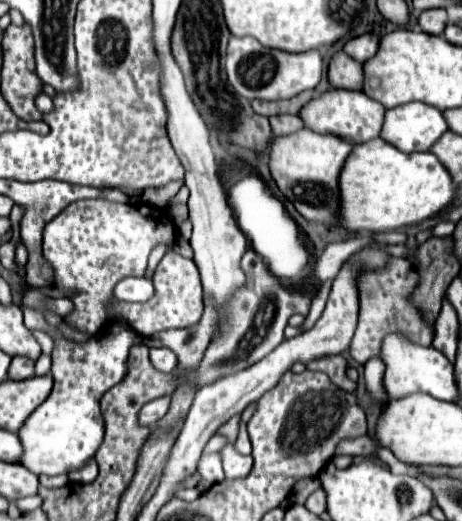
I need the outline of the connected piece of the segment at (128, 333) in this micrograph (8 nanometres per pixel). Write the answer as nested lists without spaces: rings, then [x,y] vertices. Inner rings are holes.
[[[44,311],[46,323],[54,329],[52,351],[52,377],[54,389],[50,397],[26,419],[26,425],[18,431],[24,445],[22,465],[36,475],[62,475],[82,469],[94,459],[98,447],[104,441],[104,417],[100,413],[100,397],[110,387],[122,381],[128,373],[128,357],[134,345],[142,345],[144,337],[134,333],[128,325],[116,323],[102,333],[90,337],[84,343],[72,341],[60,333],[62,317],[54,311]]]

